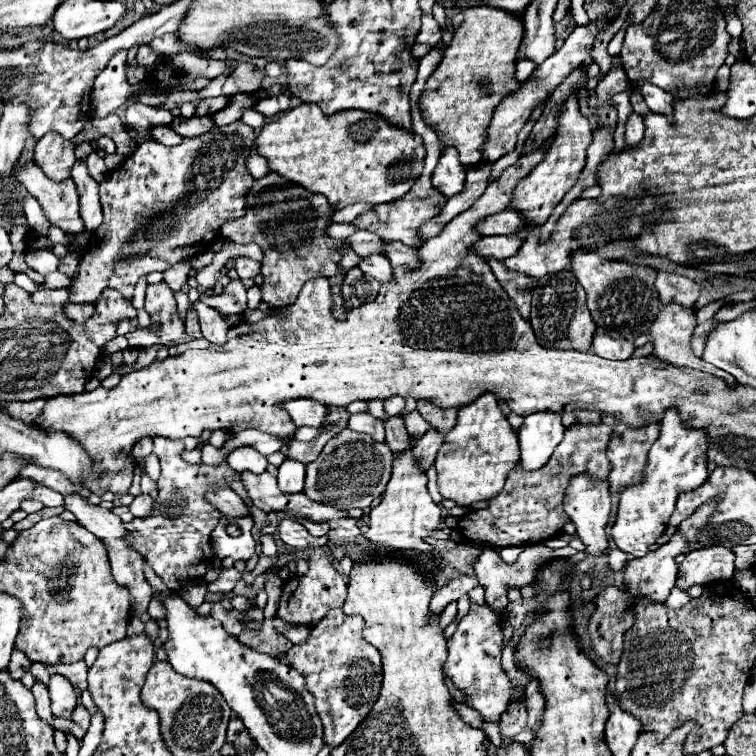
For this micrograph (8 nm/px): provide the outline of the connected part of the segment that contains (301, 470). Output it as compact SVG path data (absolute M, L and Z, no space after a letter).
M285 459L279 467L279 489L285 493L301 493L305 481L305 465L295 463L293 459Z

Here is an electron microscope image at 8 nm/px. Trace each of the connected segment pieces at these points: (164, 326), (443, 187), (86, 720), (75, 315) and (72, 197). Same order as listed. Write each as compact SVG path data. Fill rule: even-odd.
M167 283L147 287L145 311L151 317L151 325L137 327L131 333L127 333L127 341L131 349L141 349L141 347L147 349L153 345L173 347L173 345L187 343L193 339L191 335L185 333L185 325L177 311L173 291L169 289ZM153 325L157 325L157 329L153 329Z
M455 147L443 149L431 181L433 181L433 187L437 191L441 191L445 197L453 197L463 189L465 167L459 163L459 155L457 155Z
M77 705L77 709L73 711L73 721L75 721L79 727L83 727L83 729L89 727L91 717L89 717L89 713L87 713L87 709L85 709L83 705Z
M67 303L65 305L65 313L69 315L69 319L85 323L93 315L93 305L73 305L73 303Z
M29 161L17 169L17 181L39 201L47 219L65 233L81 233L83 221L79 217L79 195L71 177L65 181L51 181L45 173Z

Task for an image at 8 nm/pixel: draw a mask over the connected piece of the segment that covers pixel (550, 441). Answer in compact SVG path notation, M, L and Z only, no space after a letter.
M539 411L539 413L527 415L523 427L519 429L521 469L535 471L547 465L547 459L561 443L563 433L565 433L565 427L561 423L559 413Z

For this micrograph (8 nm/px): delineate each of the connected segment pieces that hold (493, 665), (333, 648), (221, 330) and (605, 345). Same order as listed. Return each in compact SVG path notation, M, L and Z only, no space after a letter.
M471 605L471 611L457 625L453 637L447 641L447 661L443 663L443 673L453 681L453 685L467 697L467 705L475 709L483 721L499 721L501 713L511 703L511 683L501 667L501 633L503 619L493 613L487 605Z
M343 609L329 611L309 633L305 643L287 651L287 663L305 677L305 687L315 699L317 715L323 723L325 745L341 745L367 717L381 691L381 655L363 637L363 619L349 617Z
M201 301L193 303L193 307L197 309L199 313L199 323L201 323L201 331L203 331L203 337L209 339L213 345L223 345L227 341L227 323L225 319L221 317L221 313Z
M595 335L591 349L593 349L593 353L597 353L599 357L605 357L605 359L629 359L635 351L635 345L627 339L613 339L609 335Z

